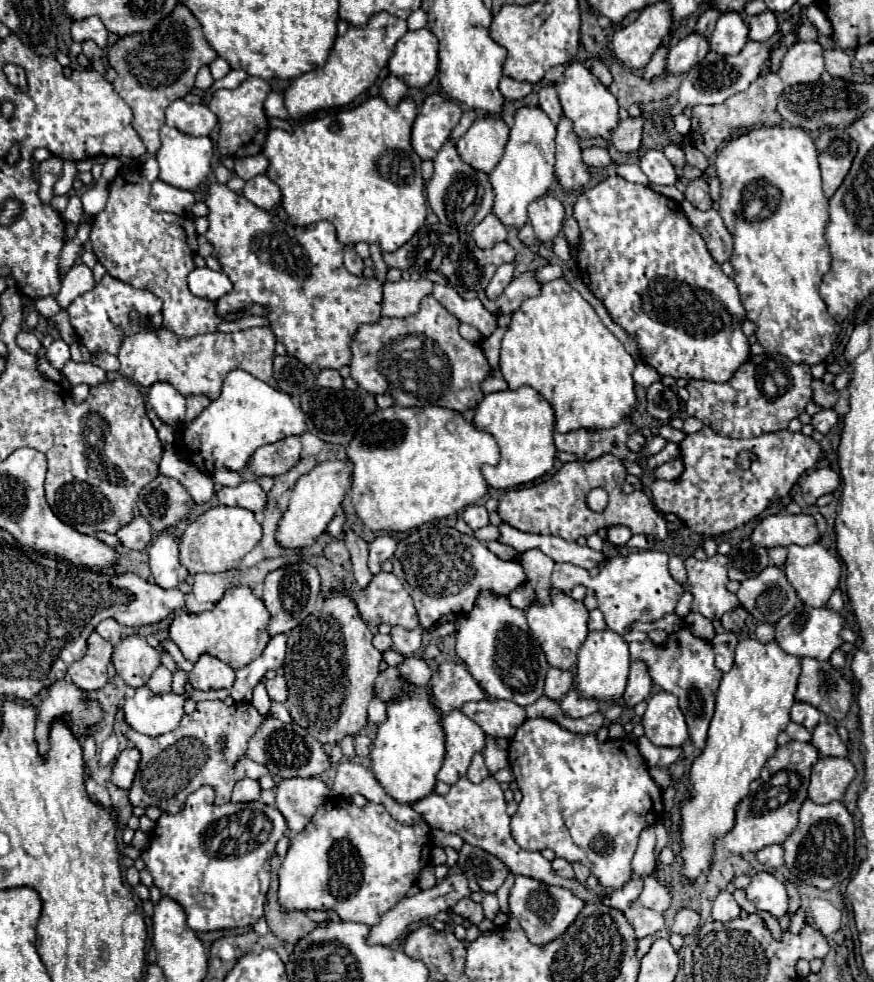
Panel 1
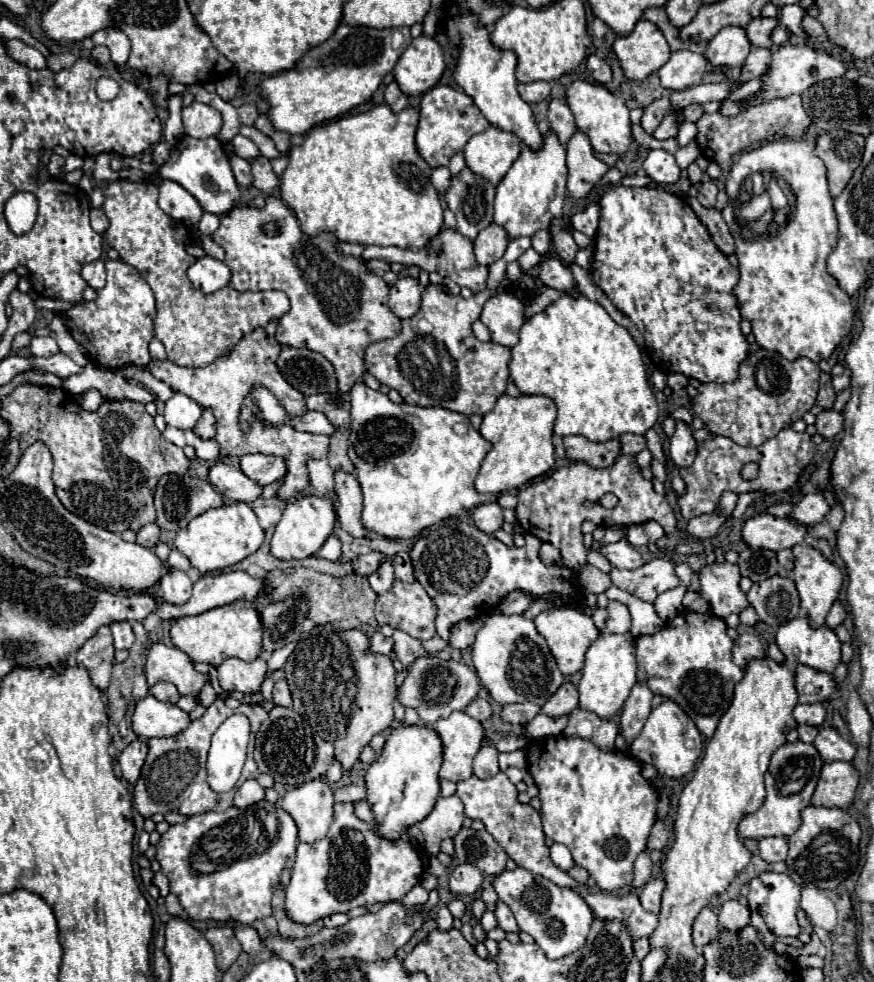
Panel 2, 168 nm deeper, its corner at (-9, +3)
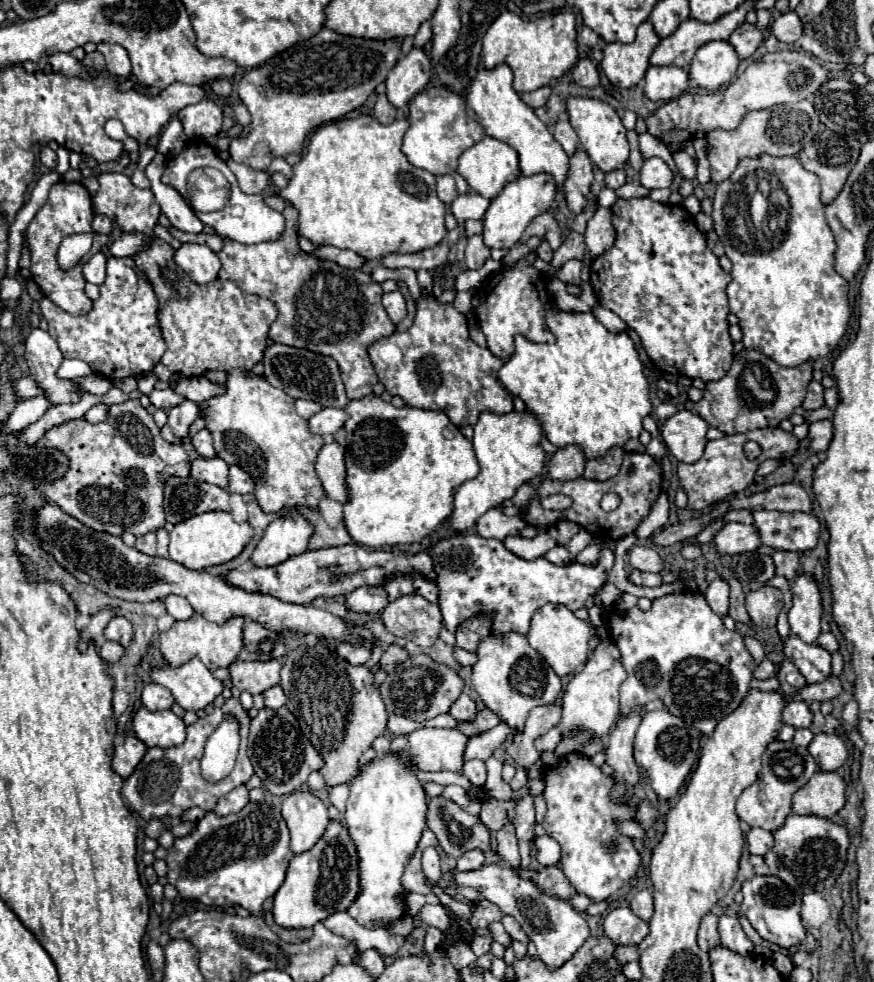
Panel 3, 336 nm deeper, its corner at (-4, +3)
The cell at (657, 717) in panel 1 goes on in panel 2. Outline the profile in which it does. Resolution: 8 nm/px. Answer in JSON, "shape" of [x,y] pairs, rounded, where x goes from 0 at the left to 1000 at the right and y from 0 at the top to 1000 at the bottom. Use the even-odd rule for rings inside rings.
{"shape":[[[759,713],[752,721],[745,723],[733,747],[722,758],[722,768],[736,778],[747,778],[756,790],[779,792],[791,786],[797,778],[797,772],[804,764],[804,752],[795,735],[779,723],[770,713]]]}

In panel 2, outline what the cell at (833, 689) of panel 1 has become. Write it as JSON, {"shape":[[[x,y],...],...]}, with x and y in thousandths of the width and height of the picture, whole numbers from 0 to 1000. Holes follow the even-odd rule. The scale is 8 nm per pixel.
{"shape":[[[912,676],[910,680],[910,699],[916,717],[944,715],[958,703],[953,686],[935,684],[932,680],[921,680],[919,676]]]}

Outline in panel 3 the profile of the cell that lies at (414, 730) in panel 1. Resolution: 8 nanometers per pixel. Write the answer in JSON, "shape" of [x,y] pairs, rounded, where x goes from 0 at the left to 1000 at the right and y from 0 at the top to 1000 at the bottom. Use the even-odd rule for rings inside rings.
{"shape":[[[439,768],[423,778],[412,782],[412,788],[400,800],[400,811],[396,817],[396,843],[403,851],[403,859],[407,859],[407,870],[412,876],[412,912],[400,921],[398,931],[414,941],[416,945],[442,945],[446,939],[460,935],[465,931],[465,912],[467,908],[460,902],[460,890],[465,880],[469,878],[483,845],[487,843],[487,809],[481,794],[471,788],[469,776],[460,776],[451,768]]]}

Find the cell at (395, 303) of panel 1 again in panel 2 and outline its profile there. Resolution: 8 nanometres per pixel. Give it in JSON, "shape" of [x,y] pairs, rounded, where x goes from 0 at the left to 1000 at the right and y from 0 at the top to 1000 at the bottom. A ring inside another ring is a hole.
{"shape":[[[459,283],[452,291],[447,291],[445,312],[452,322],[459,326],[470,324],[482,314],[482,301],[486,297],[486,291],[477,283]]]}

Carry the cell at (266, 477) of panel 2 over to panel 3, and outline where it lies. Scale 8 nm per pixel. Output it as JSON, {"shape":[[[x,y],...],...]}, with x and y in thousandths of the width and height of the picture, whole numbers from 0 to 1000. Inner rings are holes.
{"shape":[[[263,475],[263,483],[261,483],[261,501],[286,503],[288,499],[291,499],[291,493],[288,493],[286,485],[284,485],[275,475]]]}

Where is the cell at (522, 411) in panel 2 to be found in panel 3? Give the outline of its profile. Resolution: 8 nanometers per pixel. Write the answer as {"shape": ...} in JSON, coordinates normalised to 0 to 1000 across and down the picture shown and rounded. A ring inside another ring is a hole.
{"shape":[[[554,420],[545,434],[540,454],[549,473],[549,483],[538,491],[531,491],[519,503],[519,519],[515,527],[515,538],[522,542],[533,542],[545,536],[545,530],[561,517],[572,517],[588,501],[604,489],[613,487],[622,479],[622,458],[618,454],[620,434],[609,420],[584,420],[568,424]]]}

